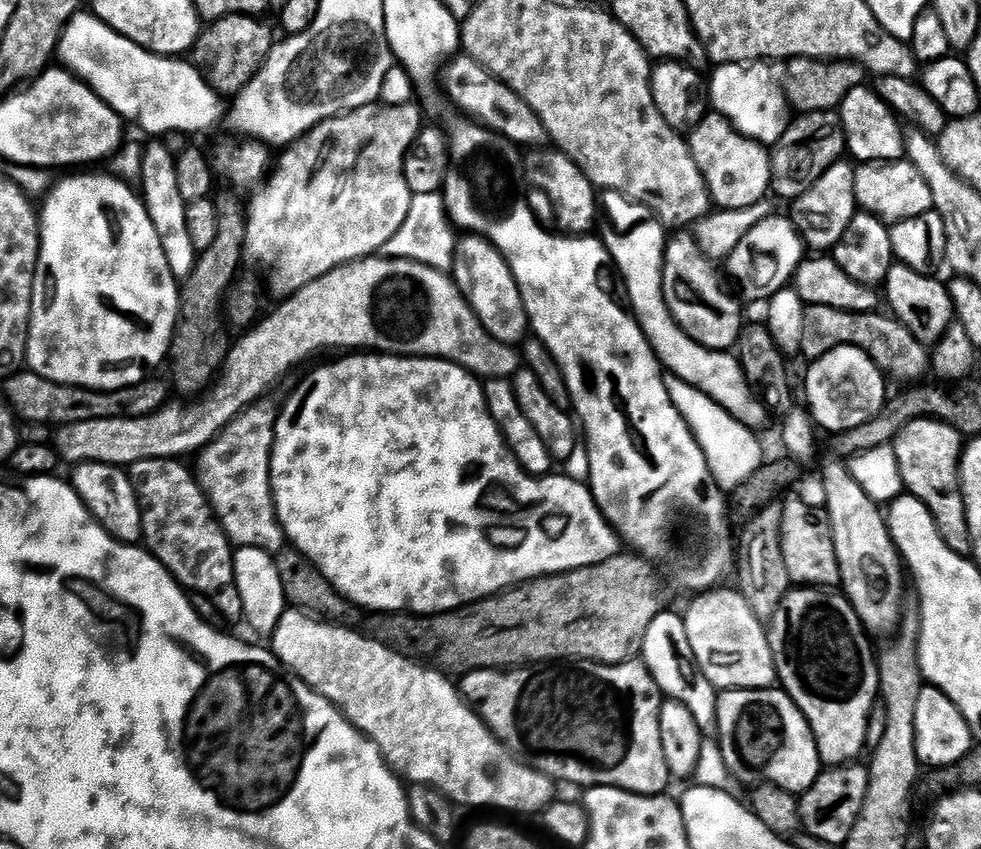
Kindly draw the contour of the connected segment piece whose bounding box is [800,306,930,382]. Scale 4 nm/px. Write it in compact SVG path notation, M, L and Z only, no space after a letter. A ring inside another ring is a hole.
M808 306L800 352L805 356L805 361L811 362L838 346L854 346L861 348L879 366L880 371L891 379L893 376L896 380L908 380L904 382L919 381L923 377L920 375L923 374L924 367L927 369L930 364L929 349L916 339L916 335L905 324L891 315L880 315L879 311L843 312L826 306Z

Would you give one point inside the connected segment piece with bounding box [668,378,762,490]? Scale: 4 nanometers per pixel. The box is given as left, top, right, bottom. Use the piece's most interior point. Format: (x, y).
(733, 454)

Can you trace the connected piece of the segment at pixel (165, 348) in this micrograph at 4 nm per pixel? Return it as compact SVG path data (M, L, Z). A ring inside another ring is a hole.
M80 170L77 176L68 176L65 180L58 179L51 185L50 191L43 197L44 209L39 209L40 218L40 263L43 271L48 271L48 284L52 287L52 297L44 308L44 313L39 313L34 327L28 336L28 355L26 364L31 371L37 372L42 378L46 378L55 384L69 384L79 388L93 388L99 392L109 392L125 388L131 384L140 384L149 379L148 368L156 368L168 356L168 351L173 351L174 341L178 336L178 325L182 320L182 292L178 282L154 282L154 278L160 278L162 268L166 262L162 262L156 246L150 246L150 240L154 236L161 236L161 229L152 221L152 213L141 193L131 188L133 186L127 179L119 175L107 176L104 172L92 172L96 170Z

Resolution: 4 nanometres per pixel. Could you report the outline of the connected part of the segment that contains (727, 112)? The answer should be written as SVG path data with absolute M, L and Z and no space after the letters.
M722 64L715 69L712 80L708 84L708 95L710 97L711 111L719 116L725 116L732 121L732 125L739 130L743 136L749 136L751 140L765 146L774 146L782 138L782 134L788 129L790 123L790 105L788 99L784 97L784 85L771 72L768 66L753 66L752 64Z

